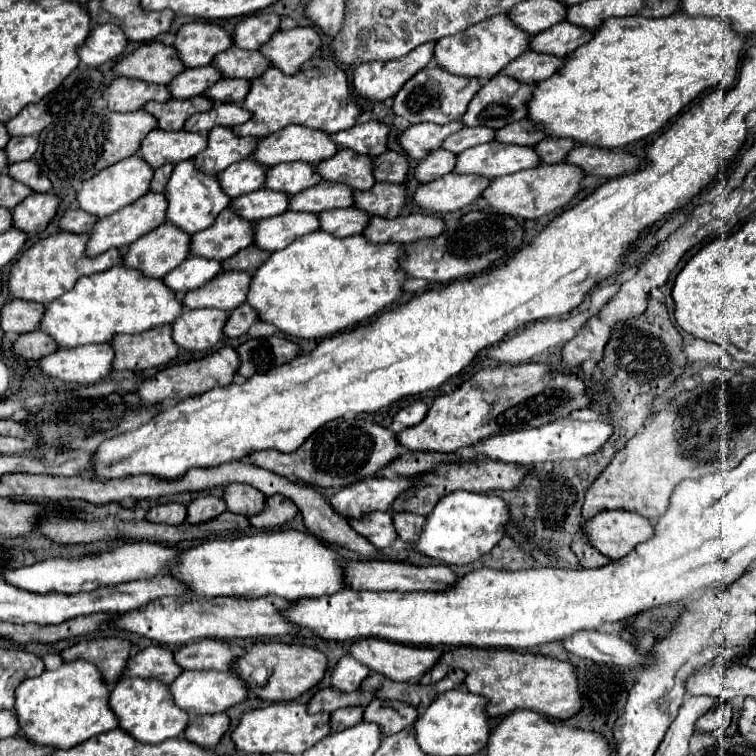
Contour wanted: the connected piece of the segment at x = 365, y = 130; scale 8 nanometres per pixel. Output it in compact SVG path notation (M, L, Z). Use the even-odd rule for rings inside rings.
M370 120L370 122L356 124L348 130L332 134L332 140L336 140L340 148L352 148L368 156L380 156L382 152L388 150L388 136L390 136L388 124Z

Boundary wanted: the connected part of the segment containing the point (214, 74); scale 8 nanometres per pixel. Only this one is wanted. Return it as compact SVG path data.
M202 66L202 68L188 68L168 84L174 98L192 98L204 94L212 84L222 78L222 72L216 66Z

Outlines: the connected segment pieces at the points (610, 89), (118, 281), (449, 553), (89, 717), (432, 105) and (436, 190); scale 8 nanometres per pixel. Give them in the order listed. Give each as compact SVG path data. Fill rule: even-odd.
M672 14L666 18L644 18L644 16L630 16L630 18L610 18L608 22L604 22L604 26L600 30L596 30L592 42L580 46L574 54L566 56L566 64L564 70L560 70L560 74L554 74L552 78L548 78L546 82L538 82L532 100L528 102L530 108L530 120L536 122L538 126L542 126L544 130L548 130L548 136L560 136L560 138L574 138L580 144L590 144L590 146L600 146L600 148L620 148L626 146L630 142L642 140L654 132L658 132L672 116L676 116L684 106L688 106L698 94L702 94L704 90L710 90L718 84L722 84L724 90L732 88L738 76L738 64L740 64L740 56L742 56L742 46L744 46L744 36L740 36L732 24L728 20L720 20L720 18L704 18L704 16L688 16L688 14Z
M116 266L112 270L80 278L68 294L62 294L50 302L46 306L40 330L48 332L62 348L90 342L102 344L110 342L116 334L140 334L162 324L172 324L182 310L182 300L164 284L164 280L144 276L134 268Z
M458 490L438 500L436 508L426 518L420 538L406 548L452 566L470 564L488 554L500 542L500 538L506 534L506 522L508 506L506 502L502 502L502 498Z
M74 660L64 662L58 670L44 670L40 676L24 680L16 690L16 714L20 718L22 736L42 746L74 748L118 726L118 718L108 700L110 688L92 662Z
M426 66L418 74L414 74L396 94L394 100L394 114L406 118L410 124L420 124L420 122L434 122L434 124L448 124L458 120L466 108L468 102L474 98L474 94L480 90L480 80L478 78L466 78L466 76L456 76L446 72L440 66Z
M450 172L444 178L420 186L414 194L414 204L428 212L454 212L478 200L488 184L488 178Z

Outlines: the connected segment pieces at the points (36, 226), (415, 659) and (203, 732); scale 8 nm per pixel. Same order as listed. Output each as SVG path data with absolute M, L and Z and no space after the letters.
M30 194L20 206L16 206L14 212L14 226L24 232L42 232L46 226L56 218L60 196L56 194Z
M356 640L350 654L370 666L372 672L384 674L396 682L410 682L422 678L440 658L442 652L434 648L416 648L388 640Z
M206 714L206 716L196 716L184 730L184 736L190 742L196 742L202 748L214 748L220 738L226 734L230 728L230 718L228 714Z

